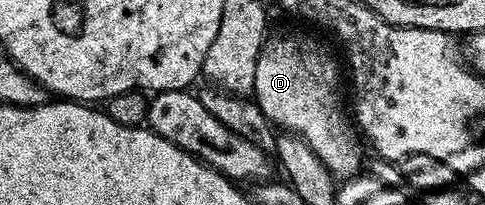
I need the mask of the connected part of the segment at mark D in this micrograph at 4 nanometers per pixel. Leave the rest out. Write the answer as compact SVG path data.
M271 35L262 45L256 62L252 96L271 124L304 138L335 177L353 178L364 168L364 140L353 115L348 114L348 100L342 97L342 84L344 88L344 72L339 57L337 60L320 41L310 36Z

